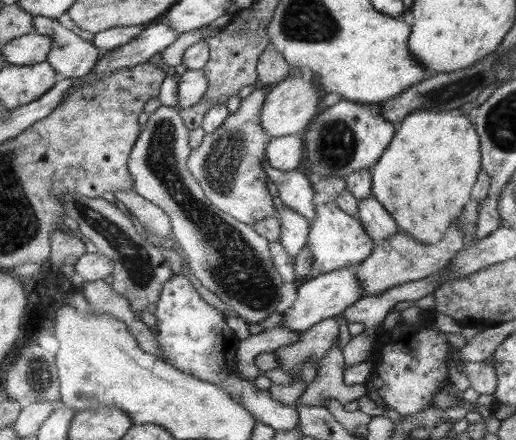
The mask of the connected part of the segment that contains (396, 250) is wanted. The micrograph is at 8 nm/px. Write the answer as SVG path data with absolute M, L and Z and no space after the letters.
M457 220L453 222L437 244L424 244L412 238L407 232L397 231L394 236L381 242L375 242L372 253L356 266L356 276L365 296L378 296L408 282L422 280L451 264L454 256L464 247L464 238L458 231Z

